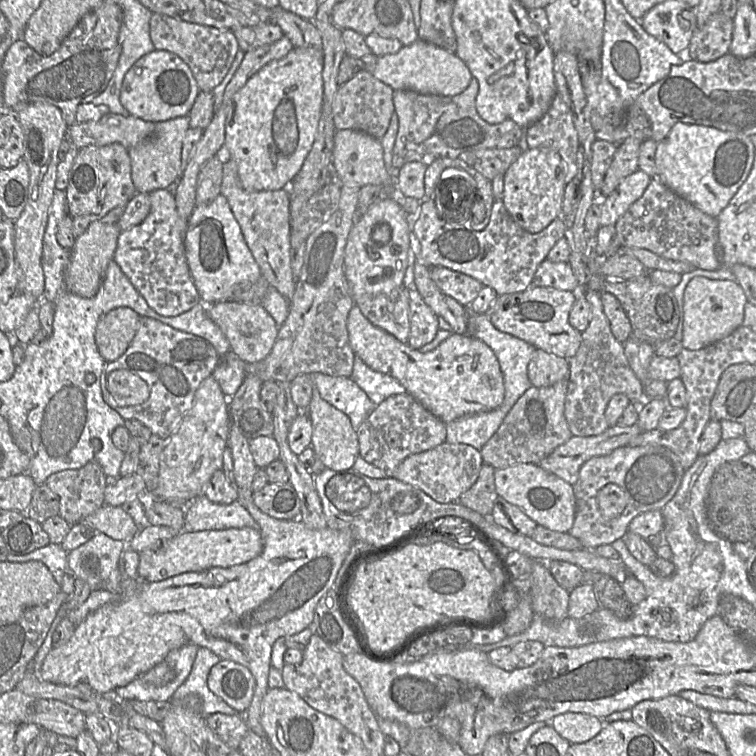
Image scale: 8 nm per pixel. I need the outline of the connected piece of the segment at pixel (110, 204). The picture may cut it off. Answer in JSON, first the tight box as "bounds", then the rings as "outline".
{"bounds":[66,143,135,217],"outline":[[[114,143],[105,146],[88,146],[78,151],[66,188],[68,215],[71,217],[88,214],[105,215],[118,206],[126,205],[135,194],[128,148]]]}

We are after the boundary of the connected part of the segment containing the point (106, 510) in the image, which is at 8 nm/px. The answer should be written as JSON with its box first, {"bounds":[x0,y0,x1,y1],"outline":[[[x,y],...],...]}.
{"bounds":[80,505,140,542],"outline":[[[103,505],[80,521],[115,540],[129,542],[140,530],[122,506]]]}

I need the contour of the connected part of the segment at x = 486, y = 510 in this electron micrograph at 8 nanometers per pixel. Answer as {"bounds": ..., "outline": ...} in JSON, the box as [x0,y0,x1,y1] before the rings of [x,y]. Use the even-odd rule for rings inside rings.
{"bounds":[458,463,498,514],"outline":[[[483,463],[476,482],[463,494],[458,502],[479,514],[490,514],[498,497],[494,482],[495,469]]]}

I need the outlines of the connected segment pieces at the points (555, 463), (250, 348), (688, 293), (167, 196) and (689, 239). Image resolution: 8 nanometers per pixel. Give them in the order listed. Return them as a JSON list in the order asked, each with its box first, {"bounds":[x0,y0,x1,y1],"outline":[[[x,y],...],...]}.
[{"bounds":[538,424,642,485],"outline":[[[636,424],[632,426],[612,426],[596,436],[572,436],[558,446],[538,464],[545,471],[574,485],[581,466],[589,459],[608,455],[642,433]]]},{"bounds":[206,301,279,363],"outline":[[[238,301],[206,304],[210,319],[227,338],[231,351],[246,363],[254,363],[266,358],[272,351],[278,336],[279,326],[262,304],[247,304]]]},{"bounds":[683,278,747,350],"outline":[[[692,278],[684,291],[683,348],[700,350],[730,335],[742,324],[747,303],[737,281]]]},{"bounds":[113,190,202,316],"outline":[[[154,190],[149,198],[149,214],[140,224],[121,231],[113,261],[151,309],[161,316],[178,316],[202,302],[186,258],[187,220],[179,216],[174,194],[170,191]]]},{"bounds":[614,178,718,270],"outline":[[[652,178],[643,195],[635,201],[614,225],[622,246],[650,251],[662,258],[687,262],[696,269],[717,270],[718,220],[669,189],[658,178]]]}]

